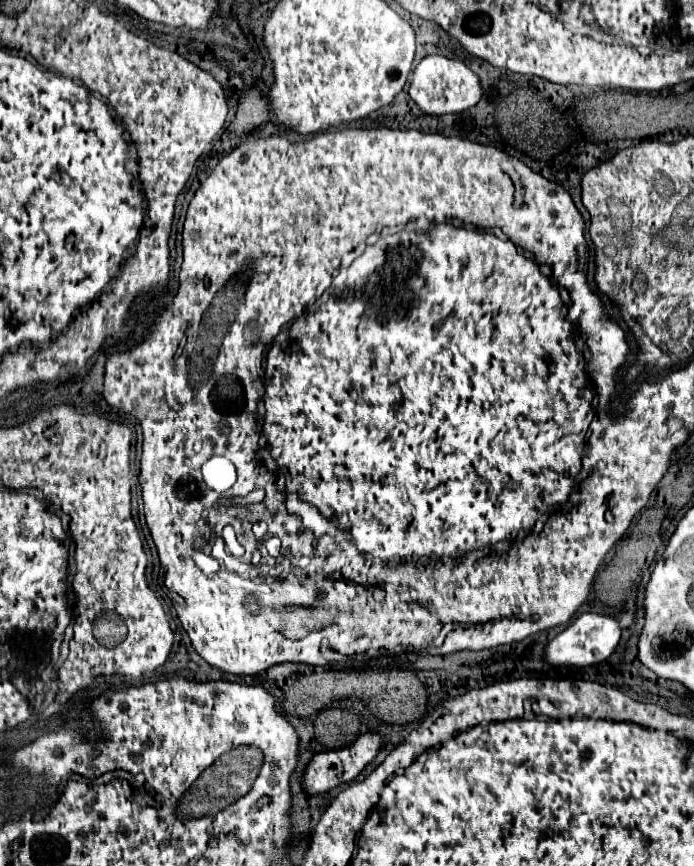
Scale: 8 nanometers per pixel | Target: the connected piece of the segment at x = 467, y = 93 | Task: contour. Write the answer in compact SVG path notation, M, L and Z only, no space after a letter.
M437 54L437 56L423 58L419 66L413 70L409 96L425 114L441 116L441 114L457 114L475 106L483 96L483 88L481 88L479 76L471 68L467 68L463 62Z

